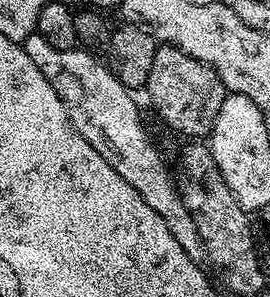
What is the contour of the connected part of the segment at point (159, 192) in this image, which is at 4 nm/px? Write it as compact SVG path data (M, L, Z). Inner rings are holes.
M34 32L22 43L26 55L30 55L34 67L46 75L46 83L58 91L58 99L66 107L66 115L70 115L70 123L108 161L113 157L119 157L120 161L111 162L114 171L122 176L126 183L146 200L170 230L170 235L181 244L186 255L192 262L203 264L207 260L205 245L198 233L198 227L194 224L190 211L186 211L186 205L181 199L179 186L168 171L159 149L152 142L144 121L140 118L140 109L136 106L133 90L127 89L103 60L100 61L95 52L79 47L75 49L59 49L50 43L41 33Z

